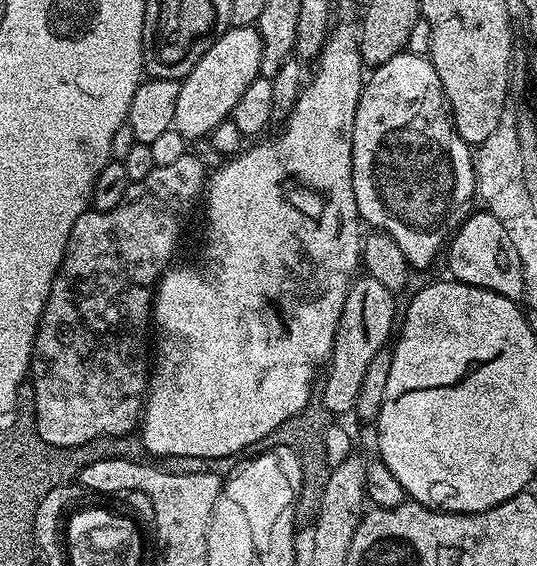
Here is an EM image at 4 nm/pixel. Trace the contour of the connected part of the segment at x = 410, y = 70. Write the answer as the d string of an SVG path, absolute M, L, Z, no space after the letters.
M406 51L395 55L395 59L387 59L387 63L376 66L370 73L373 74L370 77L368 74L367 80L361 86L361 98L359 107L355 111L355 127L353 128L353 190L355 191L357 215L366 226L372 227L376 232L391 235L391 239L395 239L395 243L399 243L399 251L403 251L410 266L429 265L436 259L440 249L442 252L443 246L454 228L453 212L463 208L468 203L469 196L474 196L474 154L471 152L471 146L457 134L445 100L445 92L439 83L439 75L428 57L411 55Z

